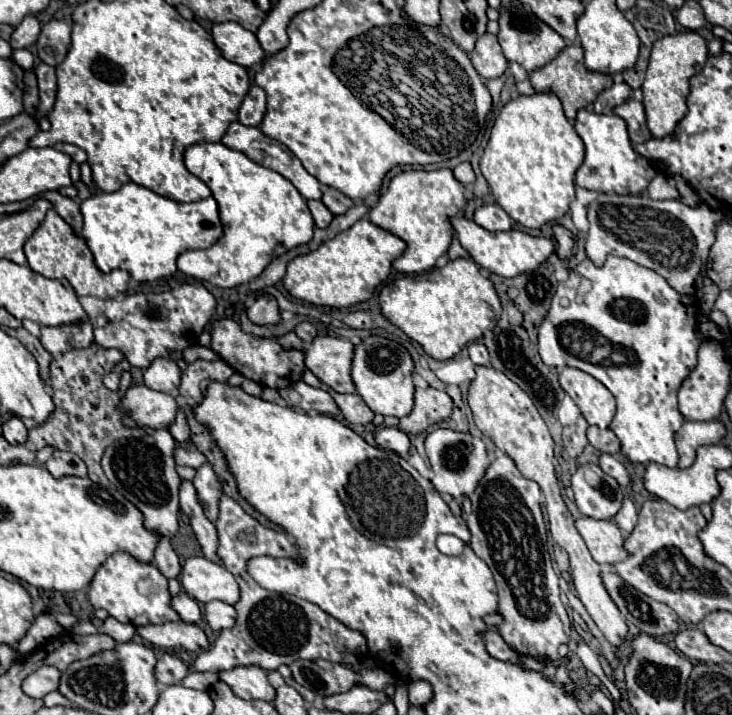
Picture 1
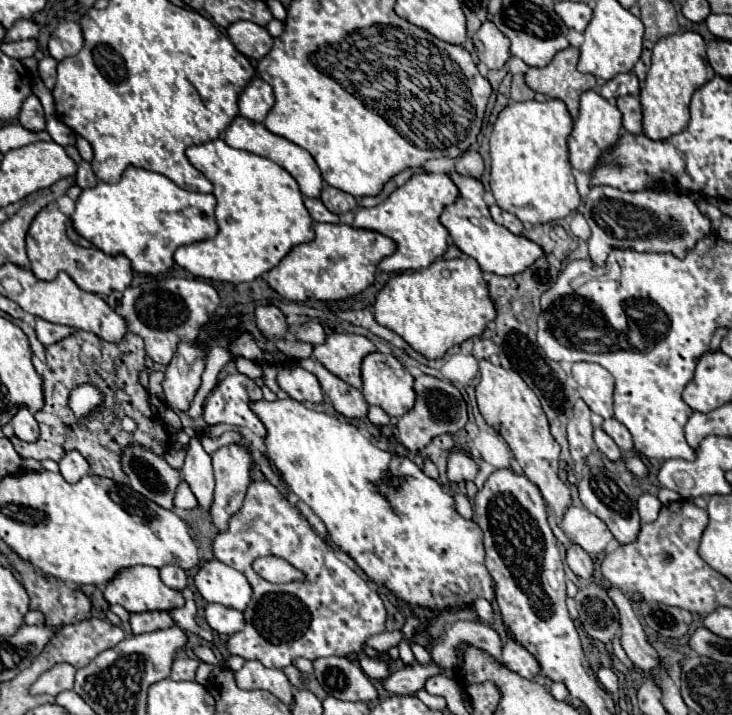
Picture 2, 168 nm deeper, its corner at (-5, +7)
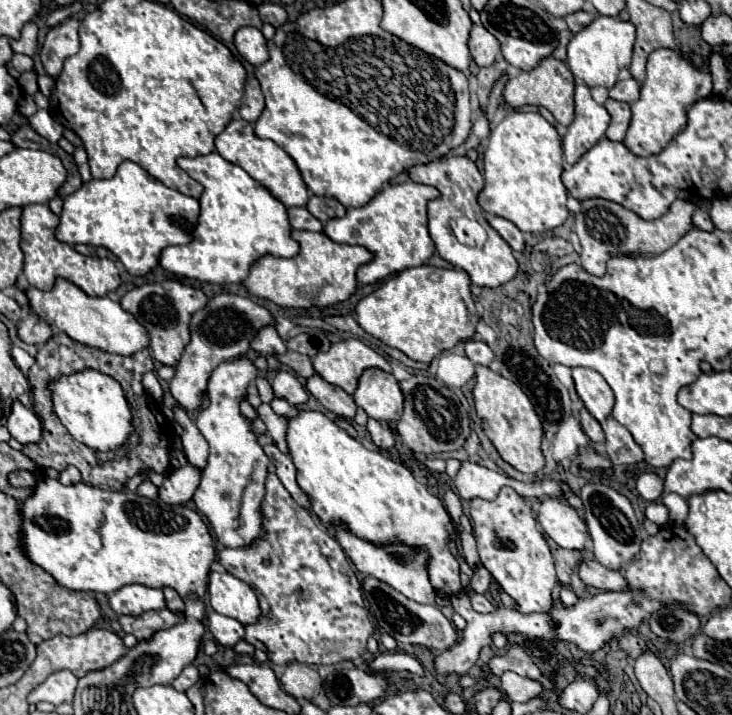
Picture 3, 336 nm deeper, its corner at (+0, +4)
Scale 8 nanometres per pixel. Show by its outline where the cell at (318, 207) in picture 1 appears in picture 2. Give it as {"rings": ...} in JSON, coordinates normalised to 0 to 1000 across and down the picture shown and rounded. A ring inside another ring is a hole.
{"rings":[[[415,277],[415,288],[418,288],[418,294],[421,294],[421,299],[426,302],[429,310],[451,310],[451,313],[464,310],[462,302],[454,299],[451,294],[445,294],[445,288],[432,277]]]}

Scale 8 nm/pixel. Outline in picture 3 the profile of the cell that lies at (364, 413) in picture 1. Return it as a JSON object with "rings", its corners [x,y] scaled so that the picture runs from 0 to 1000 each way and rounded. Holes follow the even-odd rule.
{"rings":[[[428,524],[419,530],[419,547],[449,575],[455,575],[466,586],[482,586],[488,566],[477,550],[447,536],[439,524]]]}

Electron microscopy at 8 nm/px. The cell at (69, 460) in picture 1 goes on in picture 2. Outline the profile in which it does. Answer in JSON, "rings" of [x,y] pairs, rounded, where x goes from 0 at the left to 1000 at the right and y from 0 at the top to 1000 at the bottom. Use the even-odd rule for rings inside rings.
{"rings":[[[104,629],[90,632],[79,649],[82,649],[82,663],[87,666],[90,674],[107,674],[123,657],[117,641]]]}

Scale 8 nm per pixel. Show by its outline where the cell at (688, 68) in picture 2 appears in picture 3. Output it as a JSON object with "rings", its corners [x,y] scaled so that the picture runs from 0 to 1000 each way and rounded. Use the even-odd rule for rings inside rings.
{"rings":[[[895,69],[884,83],[884,108],[876,116],[876,138],[862,147],[862,175],[851,200],[867,217],[900,214],[939,172],[939,152],[974,130],[971,105],[966,97],[952,97],[930,71]]]}

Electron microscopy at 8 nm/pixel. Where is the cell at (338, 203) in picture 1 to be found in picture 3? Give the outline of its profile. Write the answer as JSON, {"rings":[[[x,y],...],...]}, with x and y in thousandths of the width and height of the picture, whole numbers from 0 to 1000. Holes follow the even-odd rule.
{"rings":[[[425,273],[422,276],[422,284],[419,284],[419,292],[441,312],[447,312],[452,303],[447,301],[449,292],[458,292],[458,301],[471,301],[471,290],[455,278],[455,276],[436,276],[436,273]]]}

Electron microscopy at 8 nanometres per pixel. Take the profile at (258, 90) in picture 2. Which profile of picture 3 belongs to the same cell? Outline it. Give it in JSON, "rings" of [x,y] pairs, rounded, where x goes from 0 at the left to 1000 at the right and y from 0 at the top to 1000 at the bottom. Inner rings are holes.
{"rings":[[[343,108],[335,116],[335,136],[332,136],[332,144],[327,150],[327,158],[335,169],[348,172],[354,166],[354,161],[359,158],[359,152],[362,152],[362,141],[359,141],[354,113],[348,108]]]}

